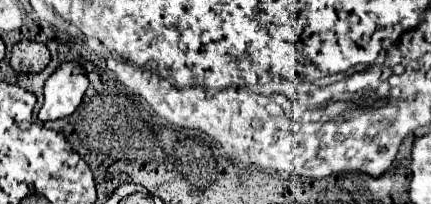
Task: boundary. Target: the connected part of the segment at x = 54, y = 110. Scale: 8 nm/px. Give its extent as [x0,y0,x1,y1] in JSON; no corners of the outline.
[38,63,88,121]

